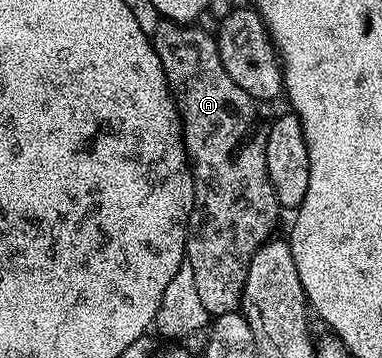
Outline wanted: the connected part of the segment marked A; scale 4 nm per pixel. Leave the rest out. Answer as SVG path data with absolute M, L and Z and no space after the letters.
M162 20L156 26L152 39L164 66L170 95L182 119L186 156L194 175L194 209L190 215L190 231L186 233L185 263L192 266L192 278L196 278L196 291L200 293L200 303L204 305L207 317L213 318L239 311L248 266L260 246L275 235L280 205L268 178L268 158L264 158L267 125L258 124L255 100L240 90L240 86L232 82L228 70L224 70L217 39L198 27L202 26Z

